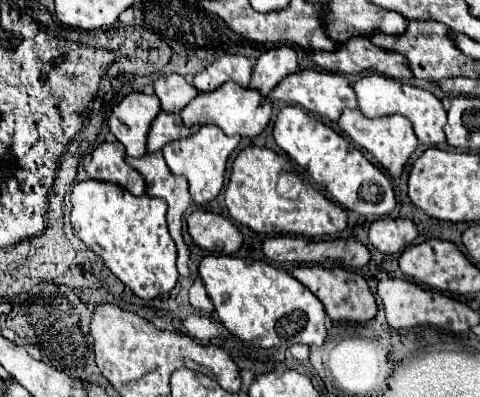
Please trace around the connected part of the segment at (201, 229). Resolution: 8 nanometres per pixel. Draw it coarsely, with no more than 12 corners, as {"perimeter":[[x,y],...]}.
{"perimeter":[[193,211],[187,229],[201,249],[233,255],[239,229],[219,213]]}

